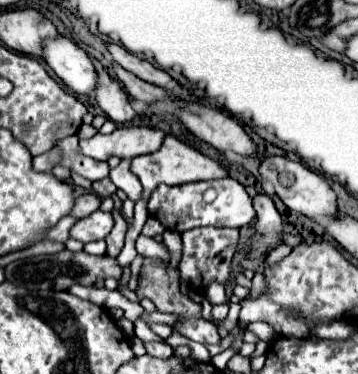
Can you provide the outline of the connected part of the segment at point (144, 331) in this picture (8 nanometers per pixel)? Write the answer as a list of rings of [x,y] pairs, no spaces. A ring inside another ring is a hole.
[[[136,320],[136,322],[134,322],[134,332],[136,332],[136,336],[138,336],[140,340],[160,340],[160,338],[150,330],[150,326],[148,326],[144,320]]]

